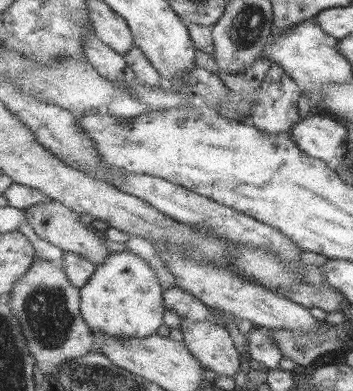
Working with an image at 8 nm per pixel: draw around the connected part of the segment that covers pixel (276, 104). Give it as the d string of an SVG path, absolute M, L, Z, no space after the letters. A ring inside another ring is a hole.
M273 64L261 84L261 95L253 105L249 122L271 135L291 134L301 119L297 111L301 93L293 77L289 77L281 65Z

